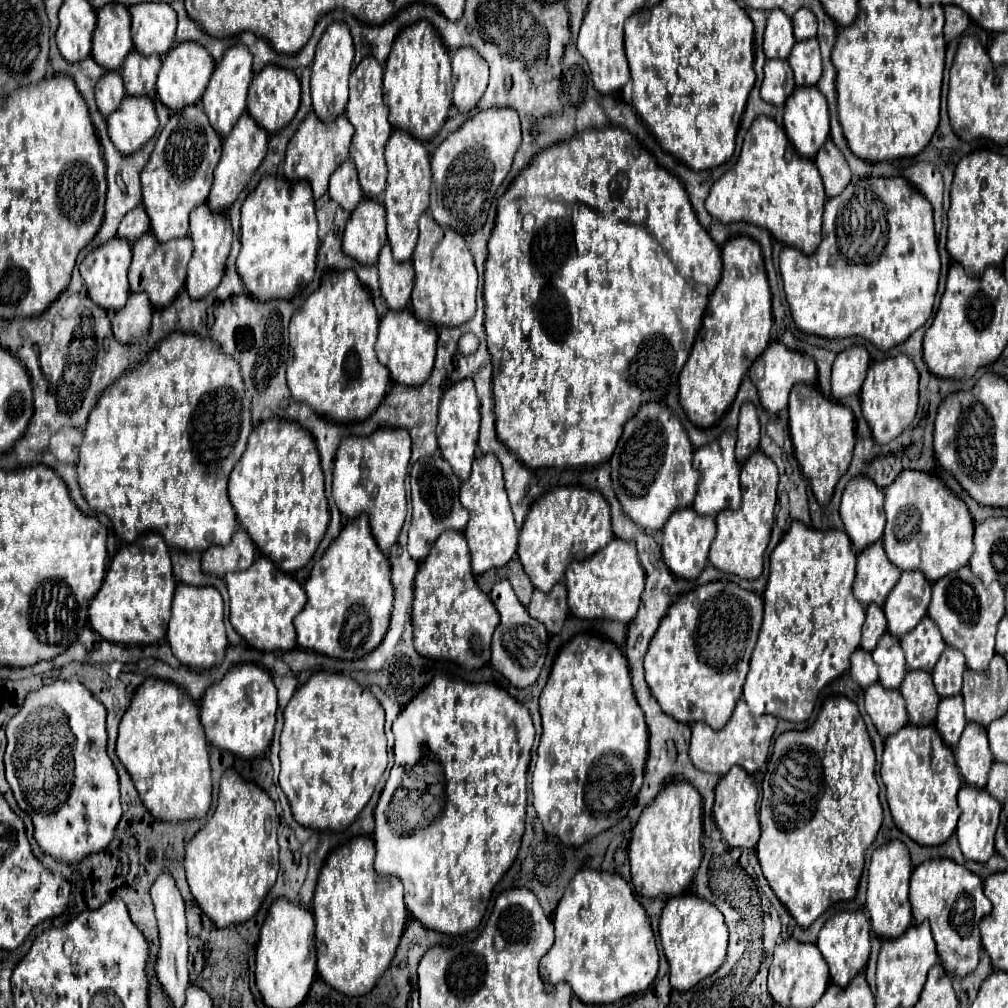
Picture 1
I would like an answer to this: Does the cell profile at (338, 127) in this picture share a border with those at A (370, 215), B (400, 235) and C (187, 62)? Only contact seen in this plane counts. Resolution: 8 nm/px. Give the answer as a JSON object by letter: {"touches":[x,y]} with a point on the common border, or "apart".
{"A":"apart","B":"apart","C":"apart"}

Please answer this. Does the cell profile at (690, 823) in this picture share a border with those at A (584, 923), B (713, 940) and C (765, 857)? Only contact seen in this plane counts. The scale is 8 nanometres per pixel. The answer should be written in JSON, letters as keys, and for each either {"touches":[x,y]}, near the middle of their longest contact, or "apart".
{"A":{"touches":[635,893]},"B":{"touches":[677,895]},"C":"apart"}

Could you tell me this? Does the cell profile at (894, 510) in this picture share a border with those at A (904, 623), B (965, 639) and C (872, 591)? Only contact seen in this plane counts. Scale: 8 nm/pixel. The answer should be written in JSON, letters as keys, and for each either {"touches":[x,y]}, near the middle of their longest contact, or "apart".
{"A":{"touches":[920,571]},"B":{"touches":[950,572]},"C":{"touches":[888,557]}}

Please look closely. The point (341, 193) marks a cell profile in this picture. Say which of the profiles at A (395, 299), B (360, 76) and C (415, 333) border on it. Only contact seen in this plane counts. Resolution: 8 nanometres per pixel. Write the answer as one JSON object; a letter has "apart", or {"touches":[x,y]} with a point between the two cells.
{"A":"apart","B":{"touches":[357,176]},"C":"apart"}

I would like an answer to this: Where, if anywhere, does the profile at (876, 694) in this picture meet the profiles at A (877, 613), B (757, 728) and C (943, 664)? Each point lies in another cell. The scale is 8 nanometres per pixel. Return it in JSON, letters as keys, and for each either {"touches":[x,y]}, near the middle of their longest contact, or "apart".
{"A":"apart","B":"apart","C":"apart"}

